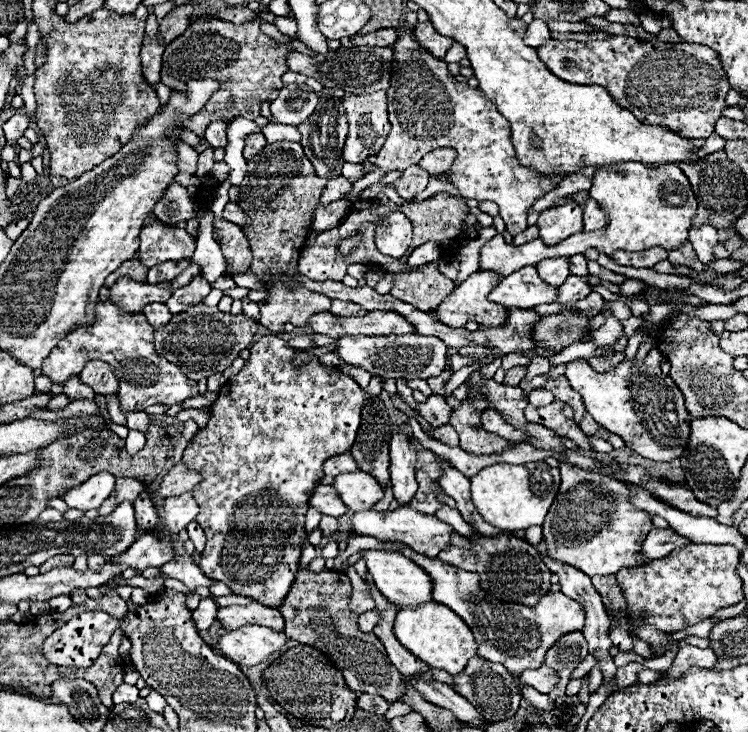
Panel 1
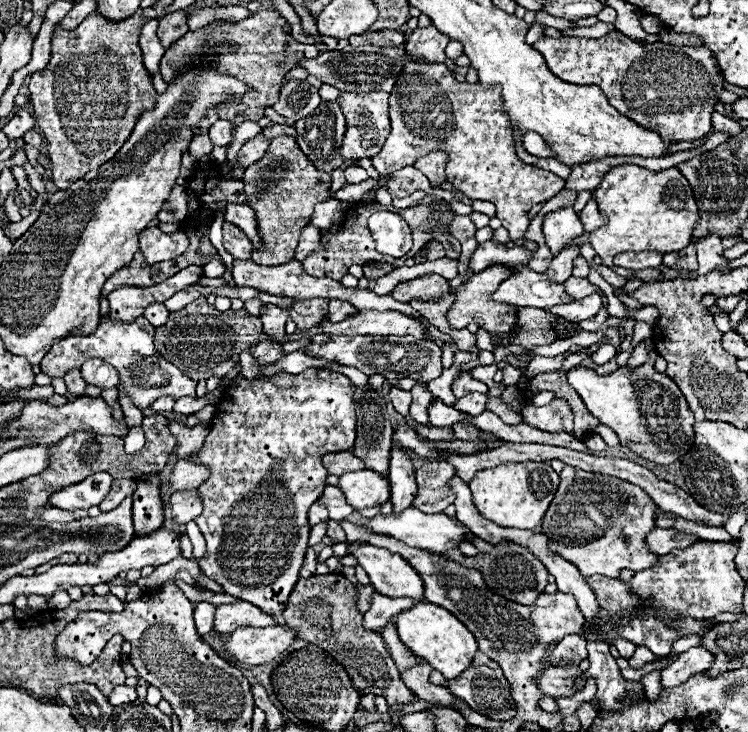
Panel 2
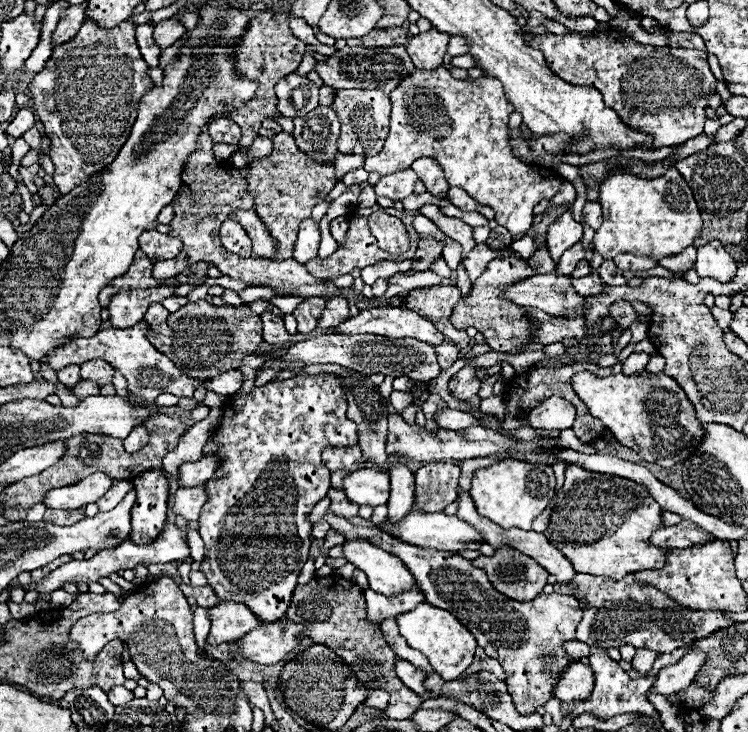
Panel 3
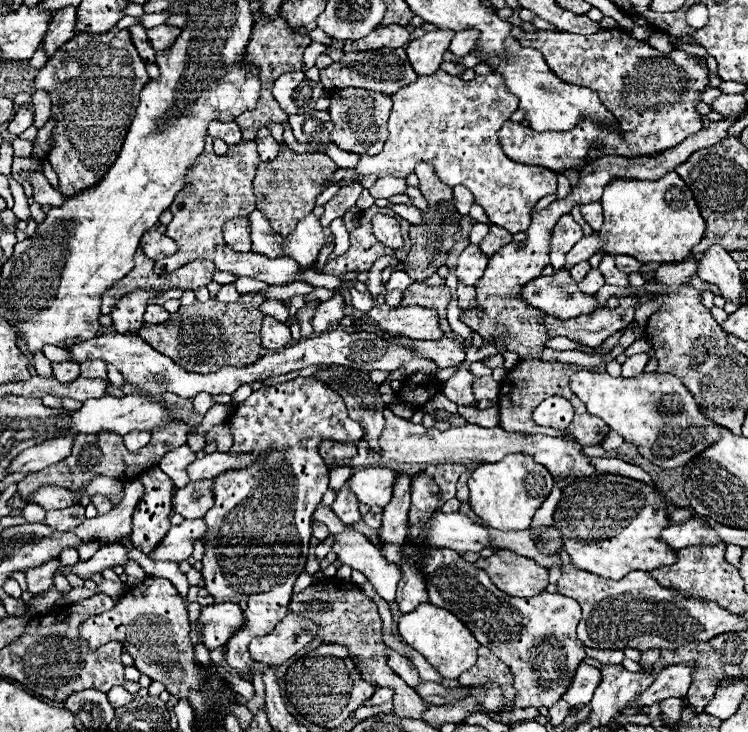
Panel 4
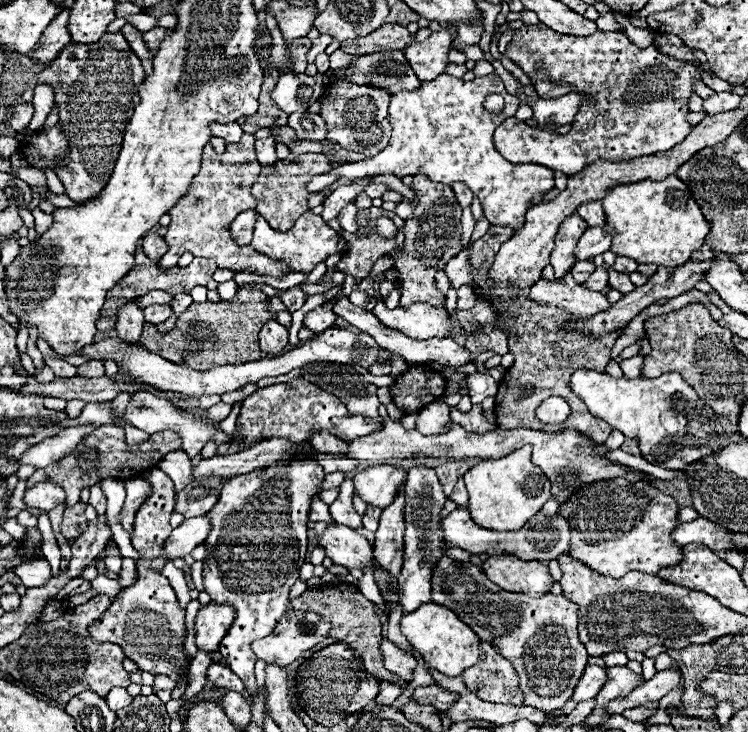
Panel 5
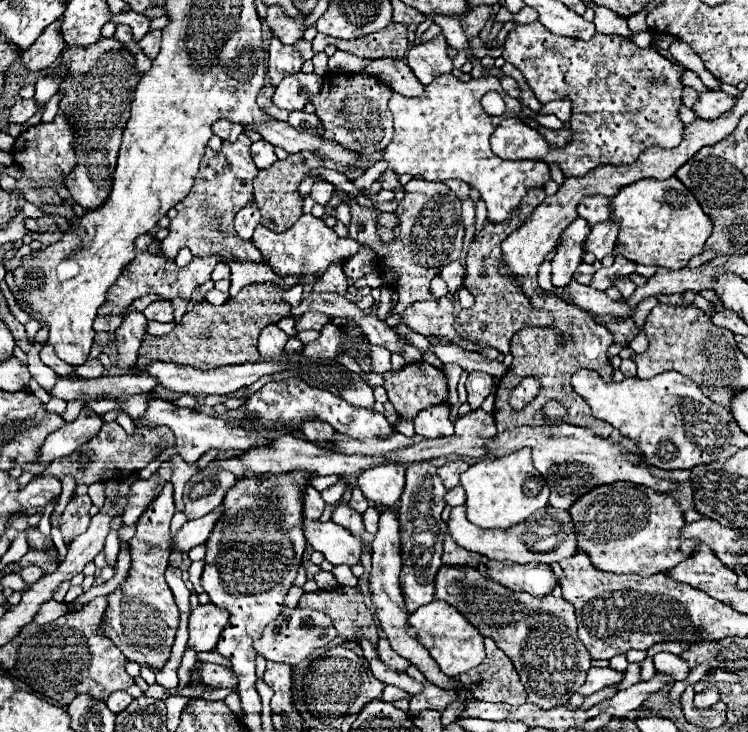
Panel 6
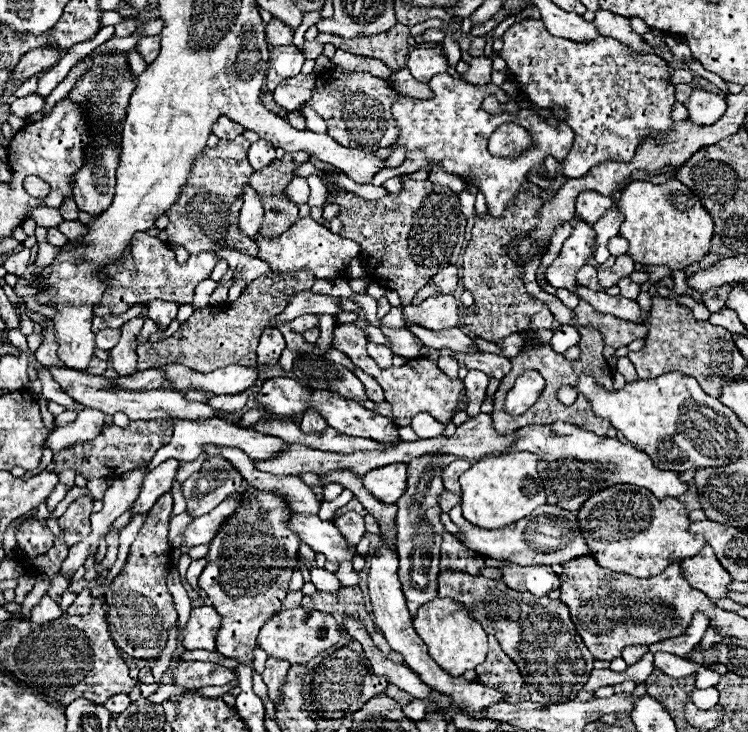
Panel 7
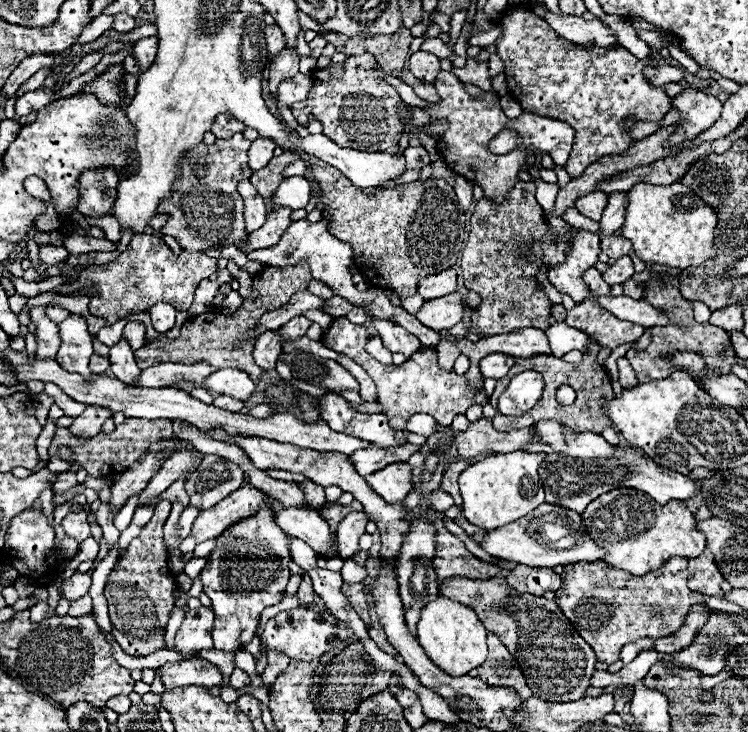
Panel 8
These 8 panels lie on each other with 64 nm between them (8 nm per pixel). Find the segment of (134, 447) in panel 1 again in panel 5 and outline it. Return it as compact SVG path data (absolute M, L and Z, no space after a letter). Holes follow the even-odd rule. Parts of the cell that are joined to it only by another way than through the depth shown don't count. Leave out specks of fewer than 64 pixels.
M130 425L124 427L126 442L128 445L133 446L135 444L141 444L148 440L150 435L140 429L134 428Z

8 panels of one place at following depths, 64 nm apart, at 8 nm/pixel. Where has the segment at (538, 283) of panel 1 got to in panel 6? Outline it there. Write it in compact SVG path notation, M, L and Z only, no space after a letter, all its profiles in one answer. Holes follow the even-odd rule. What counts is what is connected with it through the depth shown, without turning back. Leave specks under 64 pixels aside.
M572 280L562 290L566 290L574 298L574 306L578 306L584 312L602 314L602 316L612 314L612 316L622 316L622 318L630 318L634 314L632 306L628 306L624 298L622 300L612 300L602 290L578 284L576 280Z

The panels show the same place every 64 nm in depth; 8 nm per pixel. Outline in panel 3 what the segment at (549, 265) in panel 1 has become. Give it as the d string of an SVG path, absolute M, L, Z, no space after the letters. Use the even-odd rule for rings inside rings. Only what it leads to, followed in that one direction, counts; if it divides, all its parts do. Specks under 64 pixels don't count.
M578 242L578 244L574 244L574 248L570 248L568 252L562 254L562 260L558 262L556 272L564 274L564 276L570 276L570 272L576 268L576 264L584 258L586 258L586 244Z

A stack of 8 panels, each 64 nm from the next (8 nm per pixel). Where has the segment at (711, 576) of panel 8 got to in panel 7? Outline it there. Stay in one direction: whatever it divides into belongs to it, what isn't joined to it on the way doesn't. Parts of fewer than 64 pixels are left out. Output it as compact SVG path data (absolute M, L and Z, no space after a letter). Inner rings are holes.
M704 546L700 554L694 558L688 558L682 562L682 572L688 584L700 592L704 592L708 598L726 598L728 596L728 582L732 580L728 572L718 564L718 558L714 556L710 546Z

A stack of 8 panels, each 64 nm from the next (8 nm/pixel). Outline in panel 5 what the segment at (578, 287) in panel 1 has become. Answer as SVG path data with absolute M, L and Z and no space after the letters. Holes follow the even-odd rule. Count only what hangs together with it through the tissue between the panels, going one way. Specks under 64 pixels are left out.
M597 267L588 278L588 284L584 284L588 290L601 292L608 286L608 270L604 267Z

